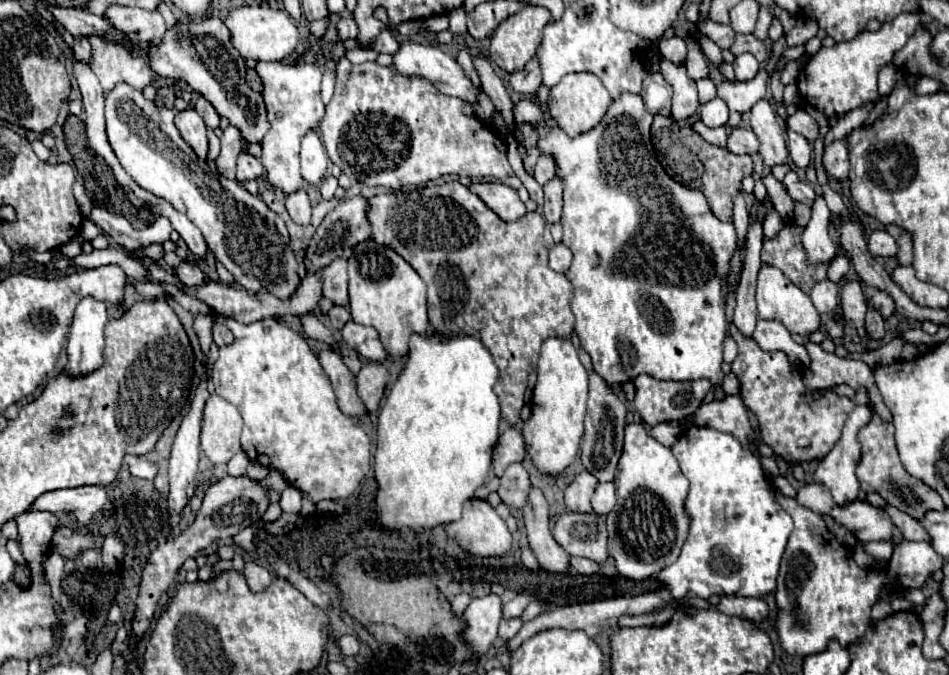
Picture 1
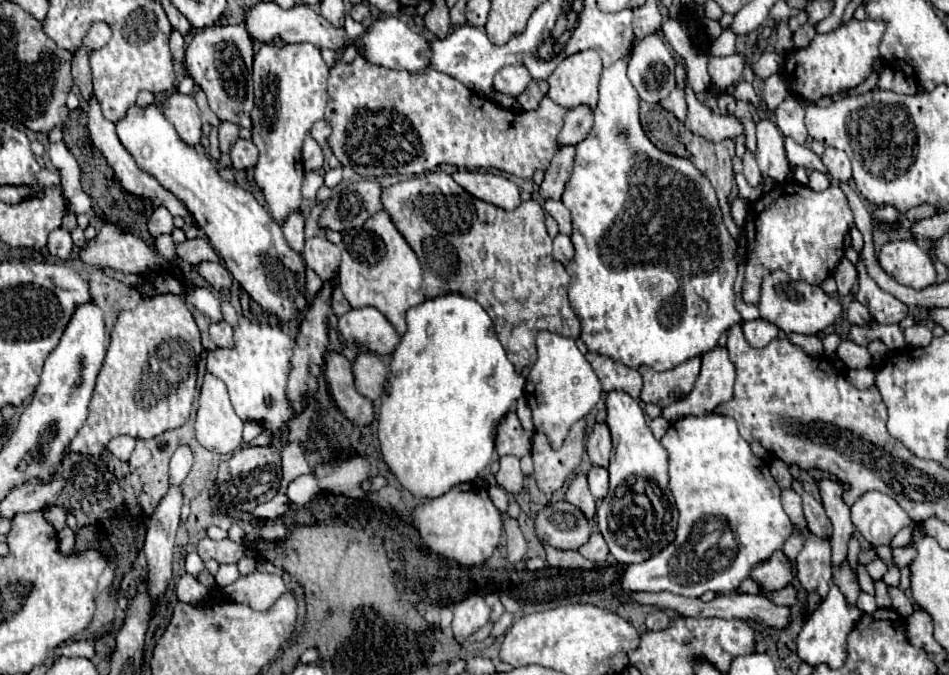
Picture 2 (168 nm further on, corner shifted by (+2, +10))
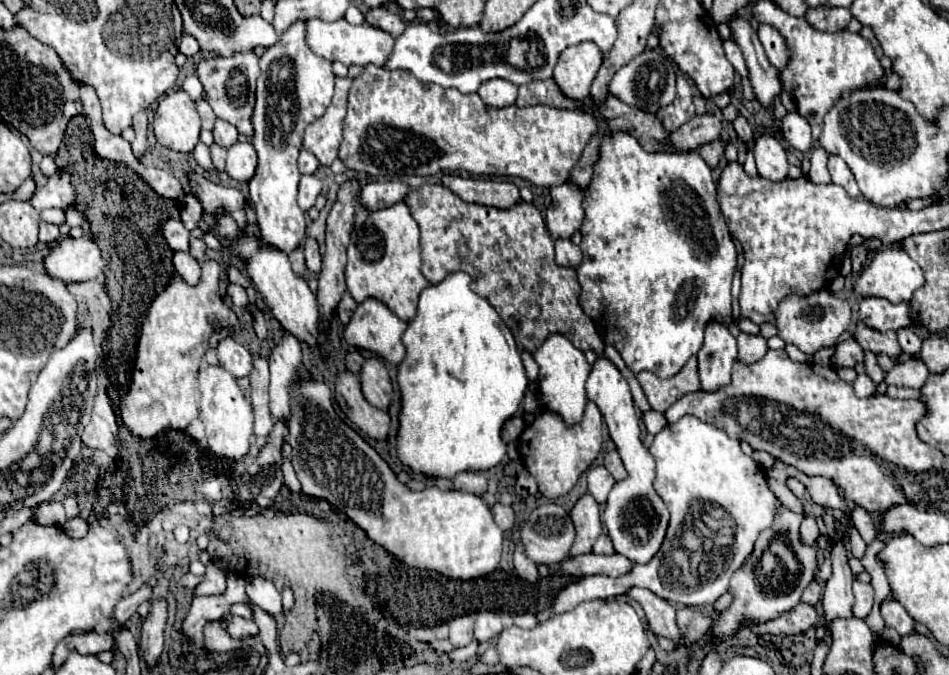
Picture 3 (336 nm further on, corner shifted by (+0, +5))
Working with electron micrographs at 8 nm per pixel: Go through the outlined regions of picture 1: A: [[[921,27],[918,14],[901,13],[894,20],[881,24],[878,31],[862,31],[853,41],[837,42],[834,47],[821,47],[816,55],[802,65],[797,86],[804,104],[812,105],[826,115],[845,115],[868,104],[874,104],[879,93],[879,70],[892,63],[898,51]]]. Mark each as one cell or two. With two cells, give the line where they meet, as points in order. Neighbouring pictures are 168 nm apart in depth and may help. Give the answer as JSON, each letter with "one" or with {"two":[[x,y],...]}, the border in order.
{"A":"one"}

